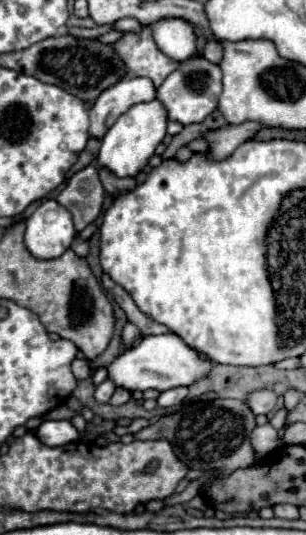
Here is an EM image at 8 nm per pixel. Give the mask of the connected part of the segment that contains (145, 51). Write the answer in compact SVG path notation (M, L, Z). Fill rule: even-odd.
M143 28L139 34L125 34L119 42L113 44L113 48L125 62L129 78L147 76L155 86L161 86L161 82L179 66L179 62L167 58L155 46L149 28Z

